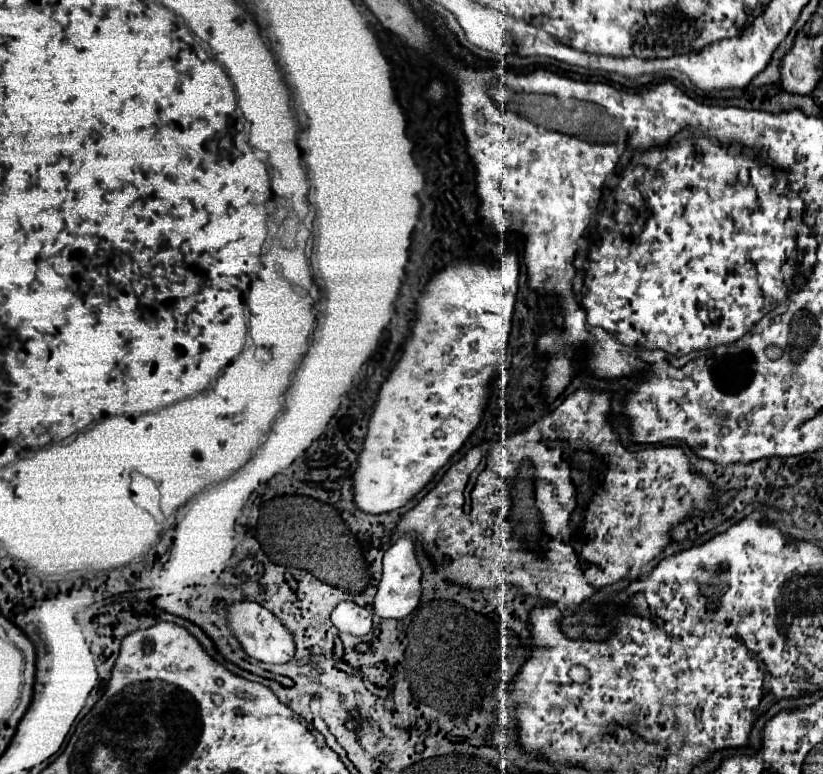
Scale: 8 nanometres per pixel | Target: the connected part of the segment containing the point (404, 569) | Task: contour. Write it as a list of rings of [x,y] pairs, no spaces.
[[[403,535],[383,556],[383,572],[377,596],[373,602],[373,614],[381,618],[405,618],[409,612],[413,612],[421,598],[421,568],[415,560],[414,541]]]

